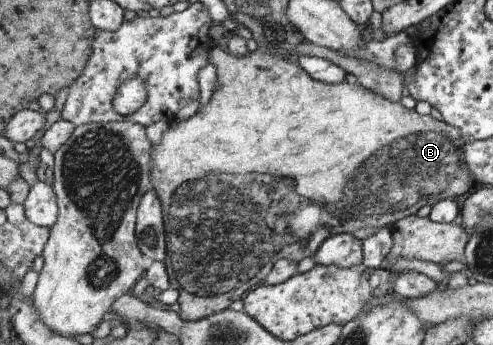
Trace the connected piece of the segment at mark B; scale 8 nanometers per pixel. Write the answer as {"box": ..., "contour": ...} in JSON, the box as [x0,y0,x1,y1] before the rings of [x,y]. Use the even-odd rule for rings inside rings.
{"box":[150,43,474,322],"contour":[[[219,43],[219,45],[212,50],[212,54],[210,54],[210,64],[214,64],[217,69],[217,76],[220,80],[220,86],[218,86],[218,90],[213,92],[209,103],[195,114],[193,117],[186,119],[185,121],[176,121],[171,124],[171,127],[166,131],[163,135],[163,139],[160,144],[154,145],[154,150],[152,150],[152,164],[150,164],[150,168],[152,168],[152,182],[154,190],[158,192],[158,196],[160,196],[160,200],[162,200],[162,204],[164,206],[164,218],[165,218],[165,228],[166,228],[166,236],[167,236],[167,257],[165,258],[166,270],[168,270],[168,276],[170,276],[170,288],[166,291],[177,290],[179,292],[179,297],[177,303],[179,304],[179,315],[182,320],[186,322],[202,320],[203,318],[212,316],[217,312],[225,311],[230,308],[236,300],[241,300],[249,291],[258,288],[263,284],[264,280],[268,278],[268,275],[272,270],[274,270],[274,266],[278,264],[279,260],[286,258],[294,258],[296,262],[305,259],[306,257],[310,257],[314,255],[317,250],[323,245],[323,242],[326,242],[328,238],[332,237],[334,234],[340,233],[351,233],[356,232],[358,228],[365,227],[389,227],[394,225],[397,220],[400,218],[404,218],[405,216],[415,214],[415,208],[417,205],[421,204],[430,204],[433,205],[436,201],[440,199],[456,199],[457,196],[460,196],[466,192],[468,189],[472,187],[474,180],[472,176],[470,176],[470,172],[468,172],[468,168],[466,168],[466,164],[464,164],[463,160],[463,151],[462,146],[464,146],[464,140],[460,138],[460,130],[458,128],[454,128],[454,126],[450,126],[450,124],[439,121],[430,114],[428,115],[419,115],[414,111],[414,109],[405,108],[400,104],[400,102],[390,102],[388,98],[382,98],[380,94],[376,94],[376,92],[372,92],[370,88],[366,88],[364,84],[360,84],[359,81],[352,82],[350,80],[346,80],[344,82],[338,84],[330,84],[322,81],[318,81],[303,67],[299,64],[290,64],[284,56],[281,54],[274,54],[272,52],[272,48],[270,46],[262,46],[262,48],[256,48],[255,51],[250,52],[244,58],[237,58],[231,55],[228,49],[224,46],[223,43]],[[298,186],[306,186],[306,192],[302,190],[298,190]],[[312,205],[319,207],[320,210],[316,210],[316,214],[319,214],[319,222],[324,227],[317,228],[314,230],[314,226],[310,226],[308,222],[302,226],[302,224],[298,224],[298,218],[302,218],[302,216],[298,216],[298,214],[308,214],[308,210],[312,210]]]}

